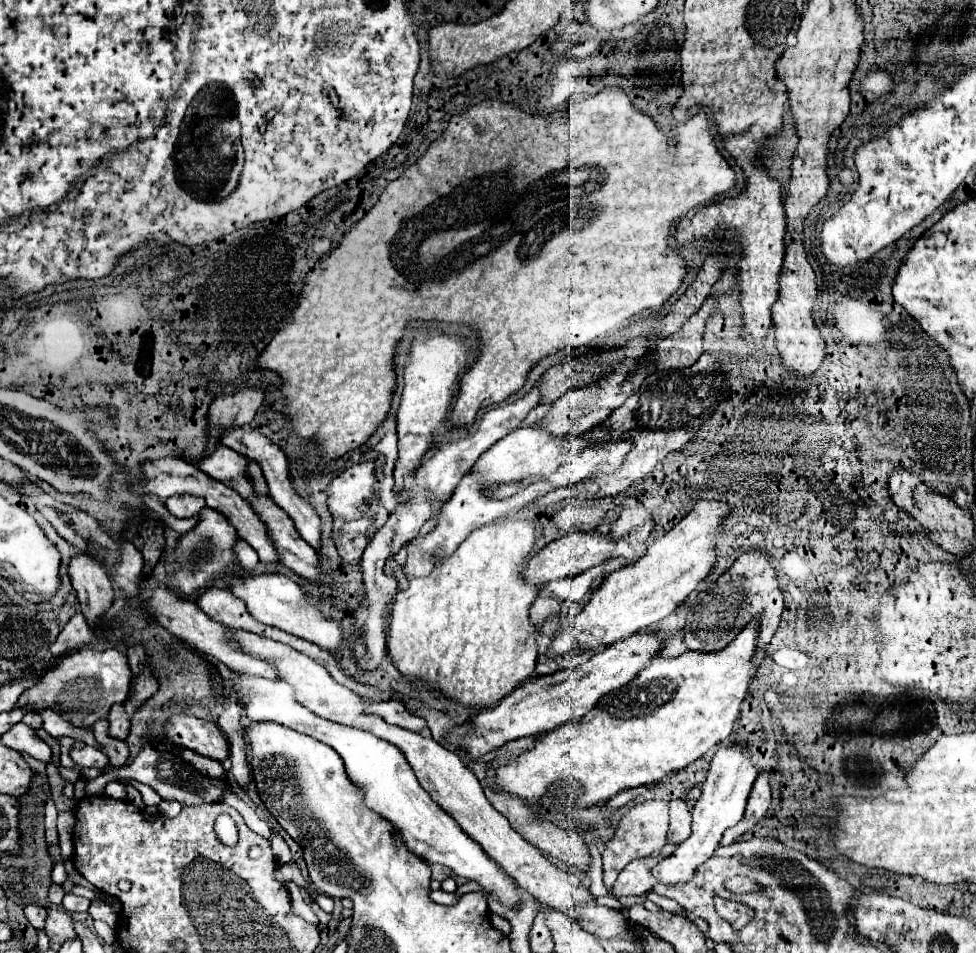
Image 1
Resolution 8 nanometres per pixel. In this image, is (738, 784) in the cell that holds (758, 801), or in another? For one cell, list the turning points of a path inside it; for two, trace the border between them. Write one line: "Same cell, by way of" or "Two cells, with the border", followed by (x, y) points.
Two cells, with the border (720, 845), (723, 834), (743, 819), (751, 790), (754, 788), (755, 780), (760, 773)

